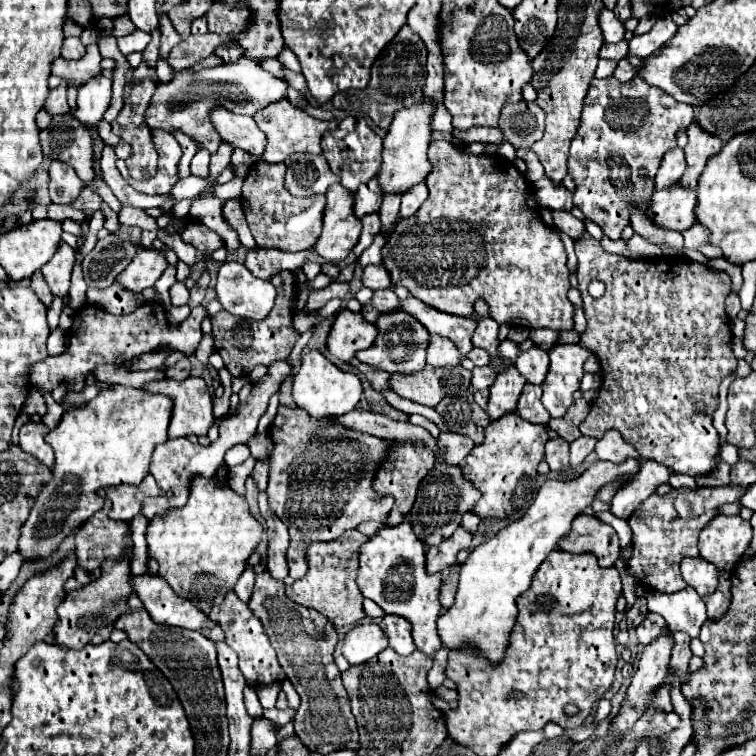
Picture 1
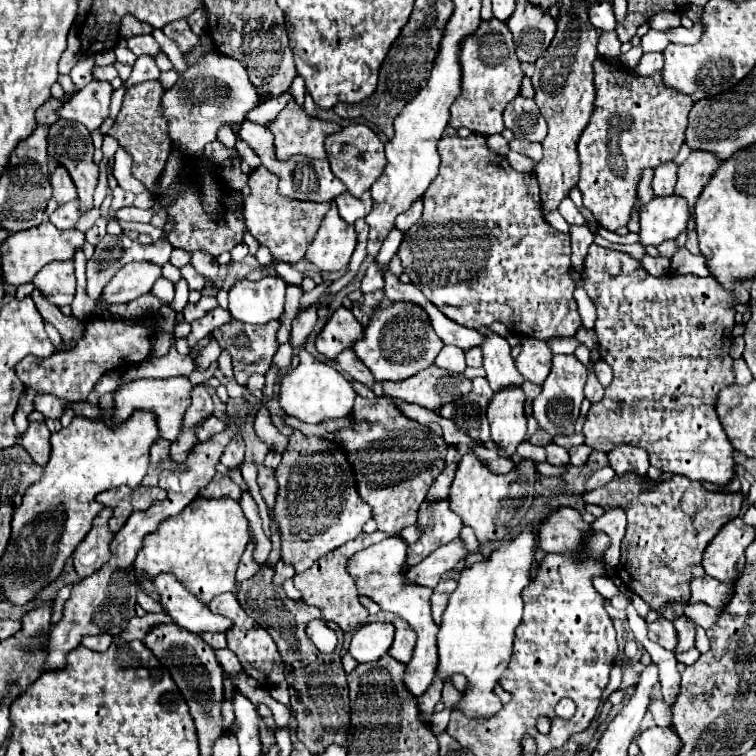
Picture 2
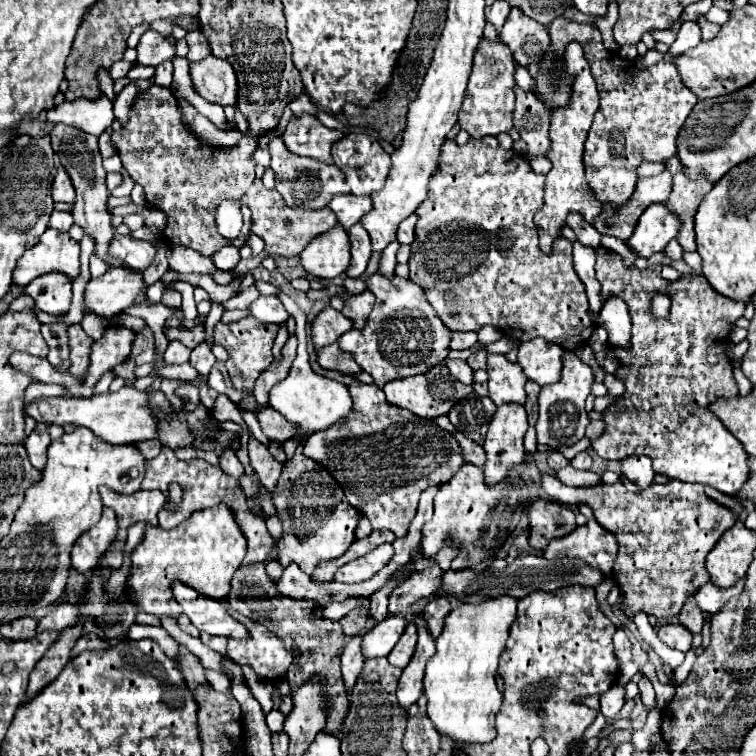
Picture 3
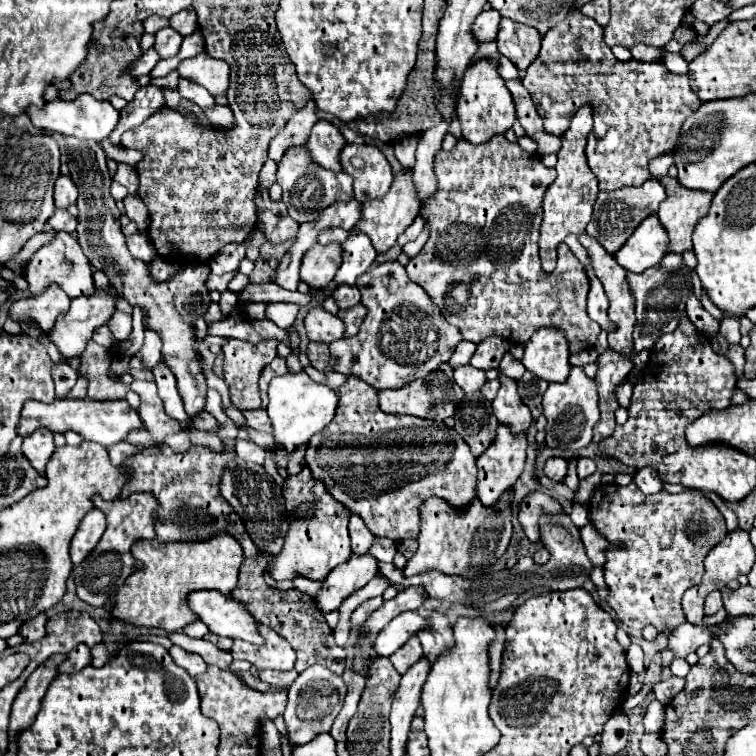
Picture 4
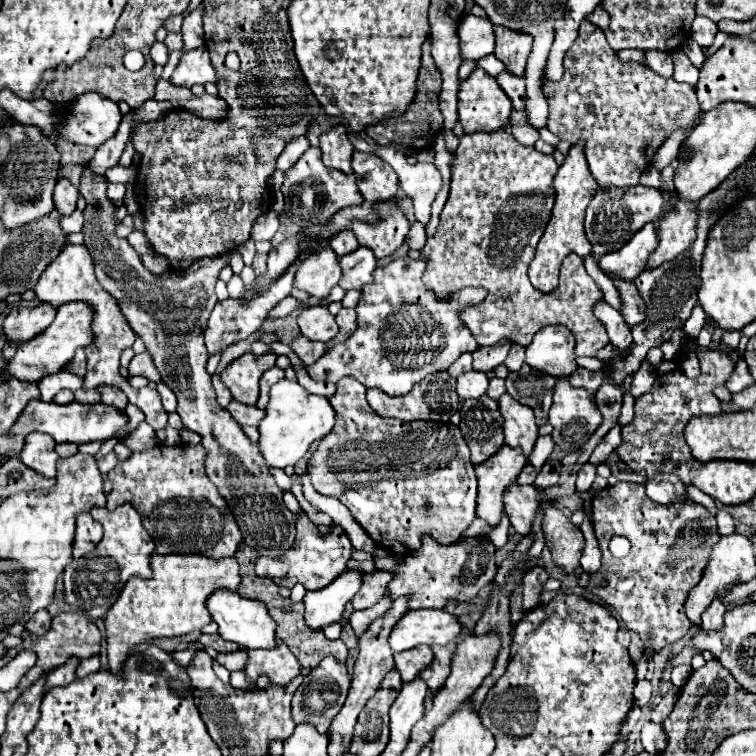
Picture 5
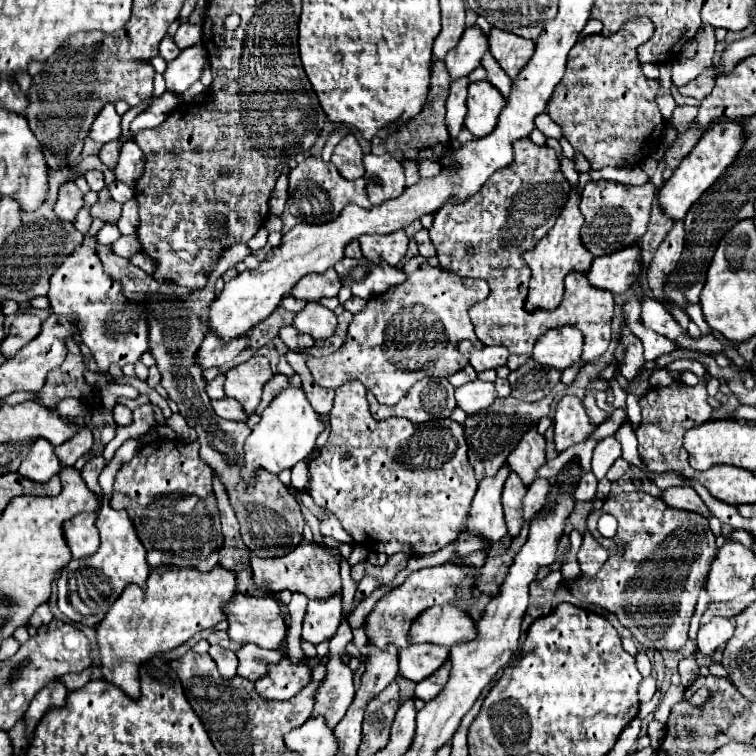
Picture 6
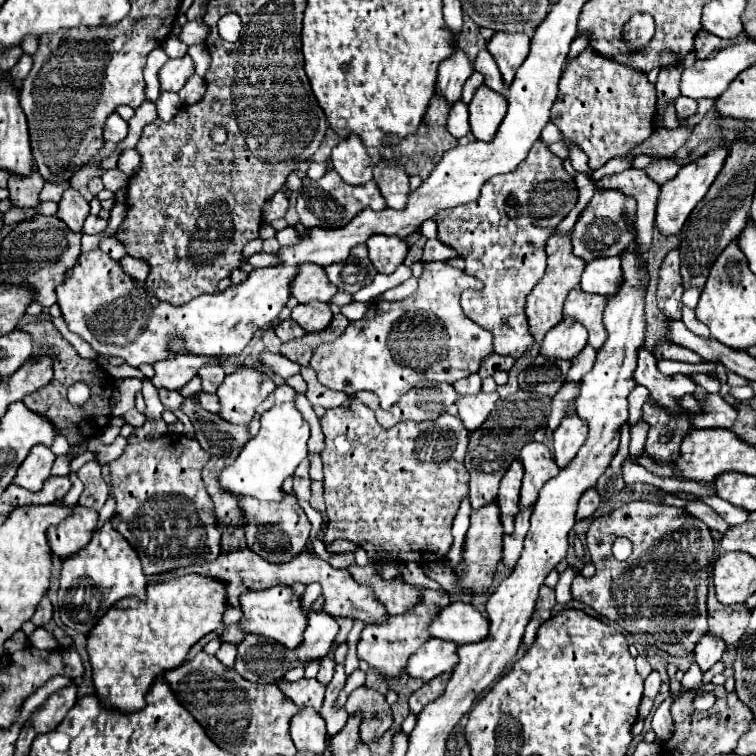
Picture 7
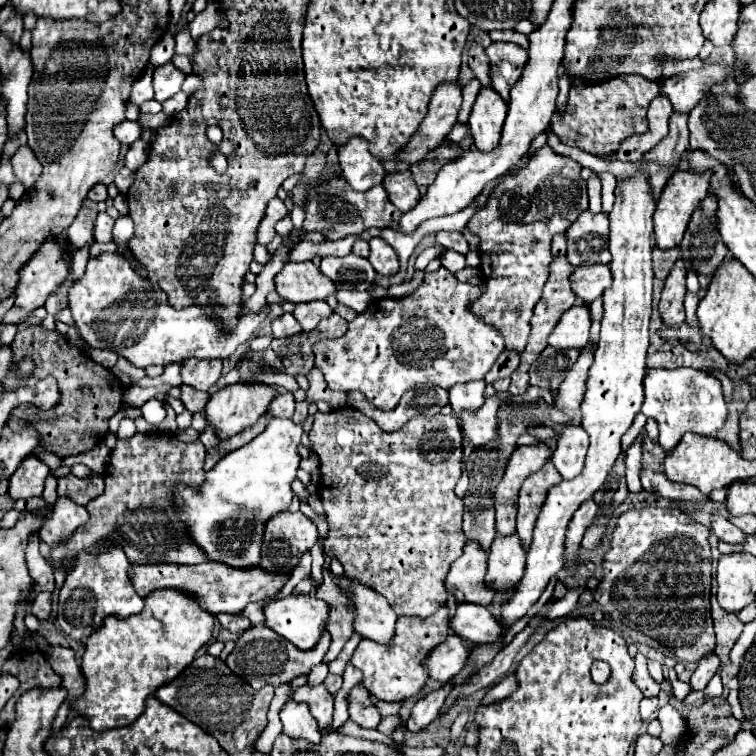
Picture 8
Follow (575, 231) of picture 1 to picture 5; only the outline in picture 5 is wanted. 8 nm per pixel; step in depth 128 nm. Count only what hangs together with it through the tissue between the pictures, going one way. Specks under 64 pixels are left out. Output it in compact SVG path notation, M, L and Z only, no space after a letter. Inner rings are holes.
M604 298L600 302L596 302L596 306L592 310L594 310L594 316L604 324L612 346L626 352L632 344L632 334L630 334L630 328L626 326L624 318L618 314L618 310L614 310Z

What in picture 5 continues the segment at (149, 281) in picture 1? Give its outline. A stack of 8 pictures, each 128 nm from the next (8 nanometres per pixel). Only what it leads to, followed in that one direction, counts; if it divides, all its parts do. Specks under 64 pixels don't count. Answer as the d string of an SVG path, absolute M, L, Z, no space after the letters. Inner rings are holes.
M68 302L60 306L54 322L44 332L18 346L16 356L6 366L6 374L28 382L38 382L44 378L44 374L62 370L74 358L78 348L88 348L92 344L92 318L92 306L86 302Z

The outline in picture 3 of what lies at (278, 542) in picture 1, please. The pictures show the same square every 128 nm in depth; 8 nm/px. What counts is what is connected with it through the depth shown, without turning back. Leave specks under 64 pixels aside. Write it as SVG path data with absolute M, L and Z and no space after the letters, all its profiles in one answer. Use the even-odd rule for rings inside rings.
M250 436L250 444L248 444L248 450L250 450L250 466L256 470L256 474L260 476L260 482L268 488L268 492L274 492L276 488L276 482L280 478L280 470L282 470L282 464L276 462L268 448L264 444L260 444L254 436Z

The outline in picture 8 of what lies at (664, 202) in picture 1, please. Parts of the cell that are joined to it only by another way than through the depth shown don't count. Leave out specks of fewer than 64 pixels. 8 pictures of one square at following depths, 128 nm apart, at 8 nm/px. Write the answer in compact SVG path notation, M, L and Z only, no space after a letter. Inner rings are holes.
M584 264L574 268L572 276L572 290L582 302L592 302L602 296L602 292L612 286L612 272L608 264Z

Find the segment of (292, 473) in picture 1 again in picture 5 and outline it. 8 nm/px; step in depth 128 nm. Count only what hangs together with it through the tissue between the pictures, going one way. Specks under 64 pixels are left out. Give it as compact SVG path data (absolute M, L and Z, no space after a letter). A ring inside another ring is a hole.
M306 512L296 514L296 542L292 544L292 550L288 554L282 554L280 558L258 558L256 562L256 574L272 578L278 586L292 588L294 584L302 584L306 590L320 590L322 586L328 586L342 570L346 570L348 560L352 558L352 542L344 534L344 530L336 524L330 524L332 530L328 534L318 532L318 524L310 520Z

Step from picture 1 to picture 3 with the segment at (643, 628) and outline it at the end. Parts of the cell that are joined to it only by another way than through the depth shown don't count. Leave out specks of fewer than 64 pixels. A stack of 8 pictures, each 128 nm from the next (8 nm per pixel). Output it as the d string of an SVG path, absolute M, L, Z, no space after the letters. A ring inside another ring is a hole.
M662 624L662 626L658 626L656 634L670 648L688 652L688 648L692 646L692 634L680 624Z

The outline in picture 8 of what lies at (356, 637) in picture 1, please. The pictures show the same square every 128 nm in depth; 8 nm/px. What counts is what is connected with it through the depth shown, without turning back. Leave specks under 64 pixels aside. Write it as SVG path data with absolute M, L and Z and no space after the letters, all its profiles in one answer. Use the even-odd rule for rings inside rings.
M466 602L458 604L456 614L450 620L450 630L462 640L470 640L474 644L496 642L498 636L502 634L496 616L492 616L484 606L466 604Z

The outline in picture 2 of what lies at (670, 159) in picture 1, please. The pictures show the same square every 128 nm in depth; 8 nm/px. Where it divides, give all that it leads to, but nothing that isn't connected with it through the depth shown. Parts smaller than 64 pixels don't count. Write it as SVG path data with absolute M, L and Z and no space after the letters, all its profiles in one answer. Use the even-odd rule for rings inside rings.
M664 162L656 168L656 176L654 176L654 182L652 182L652 188L654 188L656 196L674 194L676 170L678 170L678 166L674 162Z

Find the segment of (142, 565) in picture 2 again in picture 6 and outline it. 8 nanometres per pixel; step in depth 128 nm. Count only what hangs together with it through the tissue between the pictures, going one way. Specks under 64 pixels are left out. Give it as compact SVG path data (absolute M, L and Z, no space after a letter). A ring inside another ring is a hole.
M160 566L160 570L150 572L146 590L142 590L140 586L126 586L96 628L104 678L130 694L130 698L138 698L138 664L180 646L204 628L216 626L226 618L220 602L230 600L234 592L234 570L220 566L212 568L210 572L202 572L198 568Z

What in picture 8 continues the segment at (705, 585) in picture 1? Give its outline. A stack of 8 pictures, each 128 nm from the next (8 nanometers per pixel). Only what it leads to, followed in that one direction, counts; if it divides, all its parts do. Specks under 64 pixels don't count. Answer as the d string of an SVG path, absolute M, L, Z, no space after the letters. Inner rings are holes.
M712 652L708 658L702 658L698 662L698 668L694 670L692 674L692 680L690 680L690 686L692 690L702 690L706 688L708 680L714 676L714 672L718 670L718 664L720 664L720 658L716 656L716 652Z

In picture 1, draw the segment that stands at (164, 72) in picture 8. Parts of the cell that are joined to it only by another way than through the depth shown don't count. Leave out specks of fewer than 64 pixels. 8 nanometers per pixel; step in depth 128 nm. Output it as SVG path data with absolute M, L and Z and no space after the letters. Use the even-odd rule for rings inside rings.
M244 58L240 62L228 62L216 68L206 68L198 74L180 72L172 82L160 84L152 96L152 102L146 110L146 122L150 128L164 130L182 130L190 138L198 140L210 154L216 154L221 138L208 120L208 114L216 106L226 106L234 114L248 114L262 110L264 106L278 102L288 96L288 82L266 72L258 62Z

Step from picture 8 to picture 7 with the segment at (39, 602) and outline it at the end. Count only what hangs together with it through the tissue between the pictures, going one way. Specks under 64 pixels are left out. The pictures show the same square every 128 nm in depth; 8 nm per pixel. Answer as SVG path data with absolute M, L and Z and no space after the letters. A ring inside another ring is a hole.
M44 596L42 600L40 600L40 604L38 604L38 608L36 608L36 614L30 618L36 626L44 626L46 622L50 622L50 618L52 618L52 604L50 604L50 600L48 600L48 596Z

